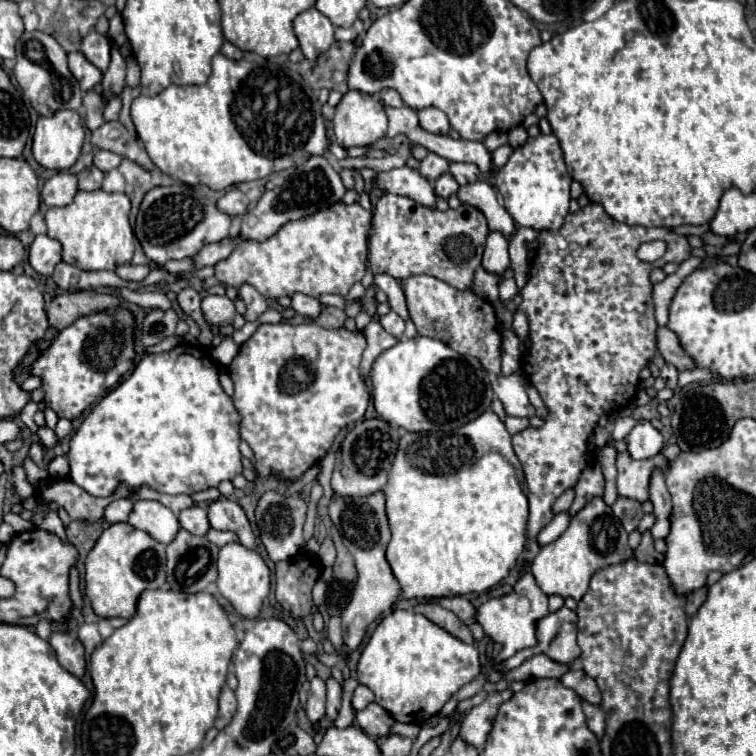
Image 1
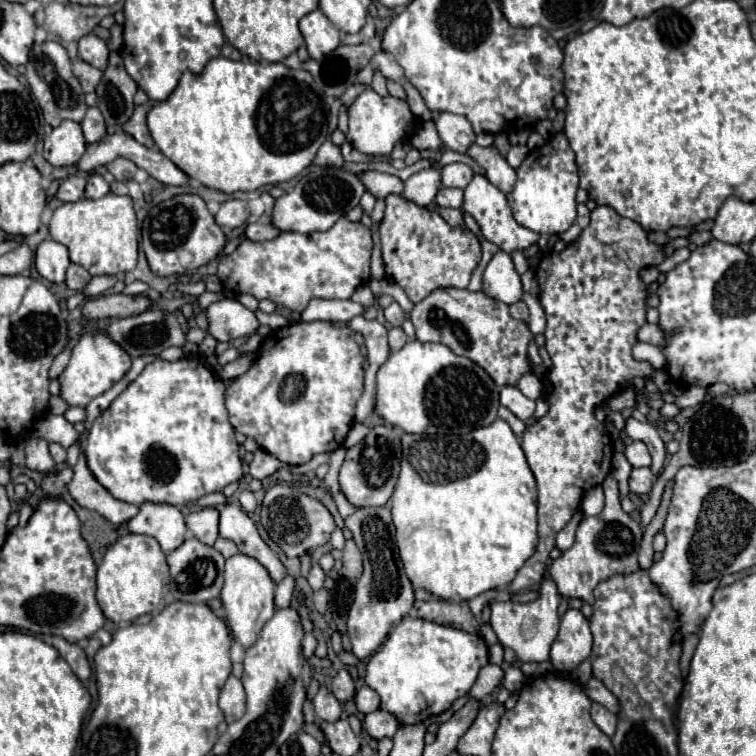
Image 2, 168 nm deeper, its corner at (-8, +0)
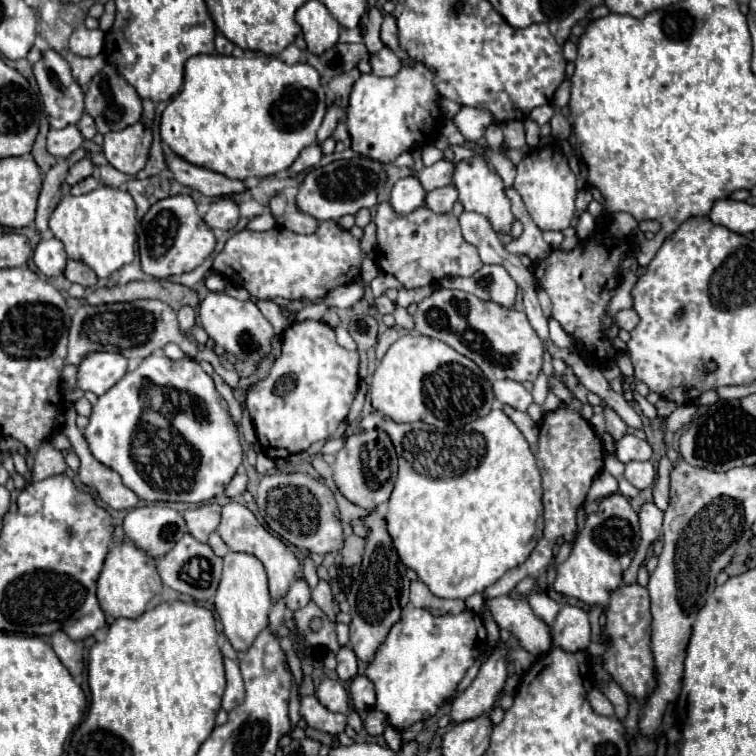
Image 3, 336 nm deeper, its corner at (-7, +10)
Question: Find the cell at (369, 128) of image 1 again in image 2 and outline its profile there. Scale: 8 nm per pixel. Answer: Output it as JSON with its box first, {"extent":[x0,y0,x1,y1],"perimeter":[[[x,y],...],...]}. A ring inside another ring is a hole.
{"extent":[348,88,418,154],"perimeter":[[[366,88],[354,100],[354,104],[348,108],[348,116],[348,142],[362,154],[390,154],[394,144],[398,140],[408,140],[418,126],[406,102],[392,96],[382,98],[372,88]]]}

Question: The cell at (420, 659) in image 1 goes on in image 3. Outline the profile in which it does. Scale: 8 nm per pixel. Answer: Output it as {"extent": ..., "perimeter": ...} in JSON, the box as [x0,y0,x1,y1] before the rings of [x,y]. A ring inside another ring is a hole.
{"extent":[365,606,485,730],"perimeter":[[[405,606],[401,620],[391,628],[365,672],[377,690],[375,708],[383,710],[389,724],[397,730],[407,730],[411,724],[435,716],[443,702],[455,694],[469,666],[485,650],[485,642],[483,620],[473,610],[457,616],[433,616],[423,608]]]}

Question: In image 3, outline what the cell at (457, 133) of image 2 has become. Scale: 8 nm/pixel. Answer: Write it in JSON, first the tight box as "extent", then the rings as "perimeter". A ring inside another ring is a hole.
{"extent":[453,106,495,142],"perimeter":[[[463,106],[461,112],[453,118],[453,122],[457,124],[457,128],[465,136],[465,140],[475,140],[477,142],[479,138],[483,138],[487,126],[493,124],[495,118],[493,118],[493,114],[489,110]]]}

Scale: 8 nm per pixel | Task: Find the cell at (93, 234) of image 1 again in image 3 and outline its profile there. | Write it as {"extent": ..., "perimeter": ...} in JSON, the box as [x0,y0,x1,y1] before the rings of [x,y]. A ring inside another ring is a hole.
{"extent":[49,186,137,278],"perimeter":[[[99,186],[83,196],[63,196],[49,218],[49,228],[53,236],[63,242],[67,256],[91,266],[99,278],[109,278],[111,272],[133,262],[137,240],[135,224],[137,212],[129,192],[109,186]]]}

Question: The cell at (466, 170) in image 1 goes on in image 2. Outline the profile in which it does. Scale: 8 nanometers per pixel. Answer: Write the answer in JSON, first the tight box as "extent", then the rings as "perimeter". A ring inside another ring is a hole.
{"extent":[442,164,474,188],"perimeter":[[[448,164],[442,166],[442,186],[456,186],[456,188],[466,188],[472,182],[474,170],[468,164]]]}

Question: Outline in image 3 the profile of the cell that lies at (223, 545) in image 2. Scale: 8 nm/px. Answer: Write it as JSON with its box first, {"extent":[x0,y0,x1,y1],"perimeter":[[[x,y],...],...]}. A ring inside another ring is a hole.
{"extent":[207,532,229,558],"perimeter":[[[213,532],[213,534],[211,534],[211,538],[207,540],[207,544],[209,544],[209,546],[211,546],[211,550],[213,550],[217,556],[221,556],[221,558],[229,552],[227,544],[219,538],[219,534],[217,534],[217,532]]]}

